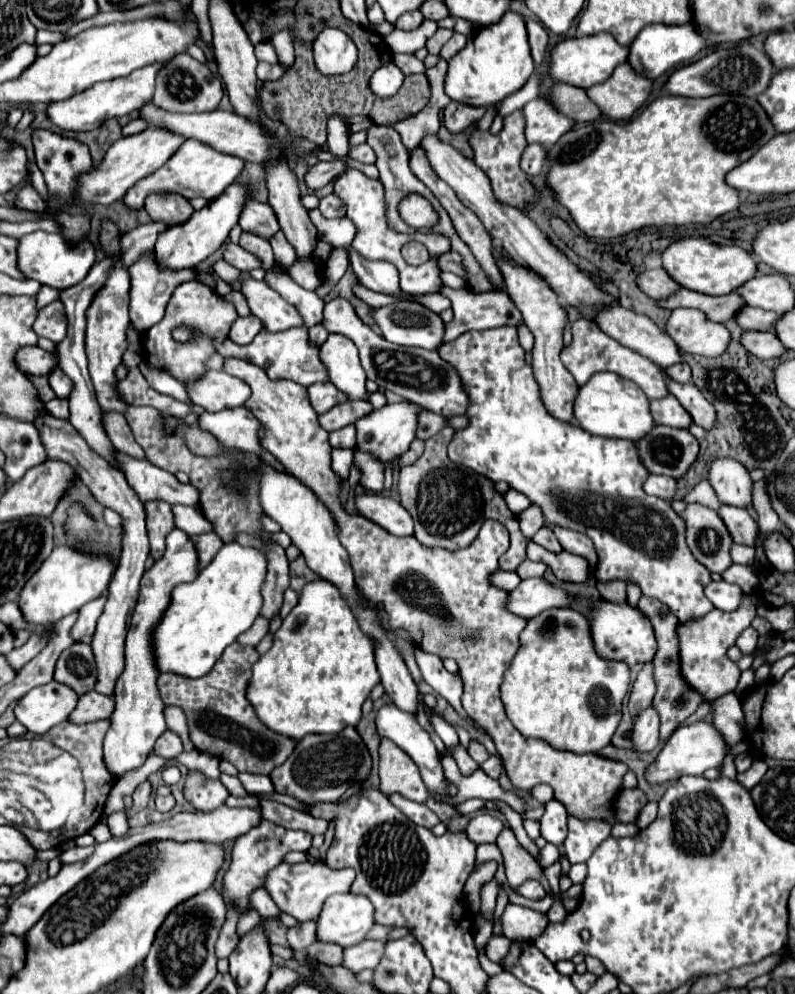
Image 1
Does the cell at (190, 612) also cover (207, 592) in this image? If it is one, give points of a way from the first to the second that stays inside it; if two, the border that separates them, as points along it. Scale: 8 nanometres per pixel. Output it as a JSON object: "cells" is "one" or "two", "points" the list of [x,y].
{"cells":"one","points":[[195,607],[206,603]]}

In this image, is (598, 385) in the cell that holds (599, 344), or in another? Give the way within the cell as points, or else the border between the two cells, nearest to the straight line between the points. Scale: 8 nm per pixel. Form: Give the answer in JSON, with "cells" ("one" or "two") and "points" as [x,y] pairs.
{"cells":"two","points":[[579,386],[585,385],[590,380],[590,377],[594,376],[594,373],[609,371],[616,373],[616,375],[624,379],[633,381],[638,387]]}

